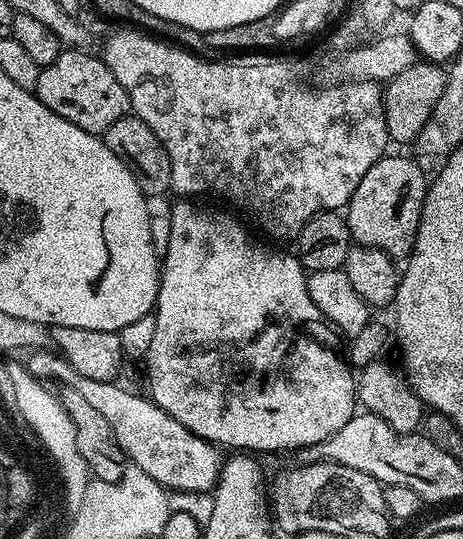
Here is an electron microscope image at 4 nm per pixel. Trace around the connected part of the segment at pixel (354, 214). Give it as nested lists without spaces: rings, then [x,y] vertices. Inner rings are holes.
[[[391,154],[381,157],[378,162],[371,164],[371,168],[367,168],[367,176],[359,180],[355,192],[349,197],[349,237],[358,246],[377,248],[391,259],[405,260],[413,253],[413,245],[419,232],[427,177],[421,171],[420,161],[412,162],[409,158]]]

